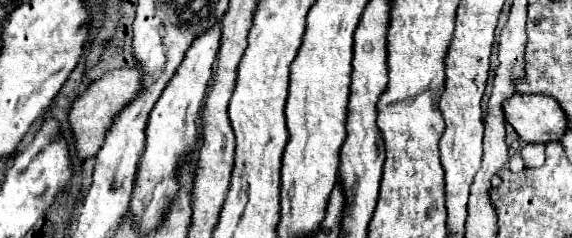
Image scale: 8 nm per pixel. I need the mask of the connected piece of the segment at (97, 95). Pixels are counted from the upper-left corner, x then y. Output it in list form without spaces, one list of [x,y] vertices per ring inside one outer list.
[[[136,67],[114,69],[114,71],[104,73],[98,81],[92,81],[88,89],[72,103],[70,113],[68,113],[68,123],[74,137],[74,149],[76,149],[78,159],[84,161],[88,157],[94,157],[100,151],[100,145],[104,143],[104,133],[108,125],[112,123],[112,117],[116,117],[116,113],[124,109],[126,101],[132,99],[136,93],[140,93],[140,89],[142,89],[142,73]]]

